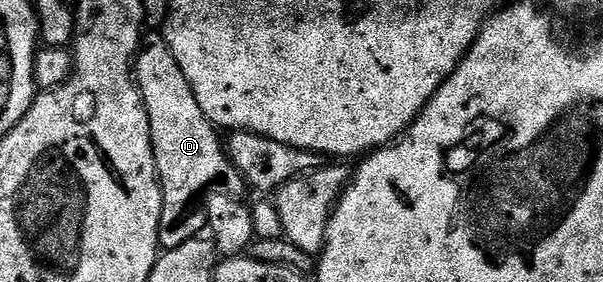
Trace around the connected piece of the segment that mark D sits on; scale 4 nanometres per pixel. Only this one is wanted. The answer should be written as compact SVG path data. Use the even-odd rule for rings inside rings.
M164 39L158 41L148 40L141 46L140 52L132 65L135 81L138 82L138 90L146 104L148 111L148 123L152 135L152 151L156 159L156 171L158 183L162 186L162 214L160 215L160 227L158 228L158 243L163 250L175 249L184 243L195 240L198 225L194 222L193 201L203 196L207 191L221 183L229 192L238 195L244 189L244 182L236 167L226 154L226 146L219 130L210 122L208 115L200 111L200 103L192 95L192 87L188 79L184 79L184 71L180 71L180 63L176 63L176 55L168 47Z

